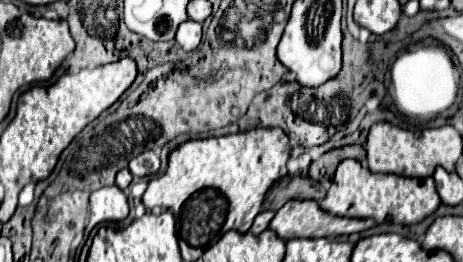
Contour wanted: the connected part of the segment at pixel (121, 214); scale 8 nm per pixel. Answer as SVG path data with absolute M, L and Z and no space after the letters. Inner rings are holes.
M107 186L91 194L91 220L87 230L101 222L121 222L129 216L129 202L119 186Z

